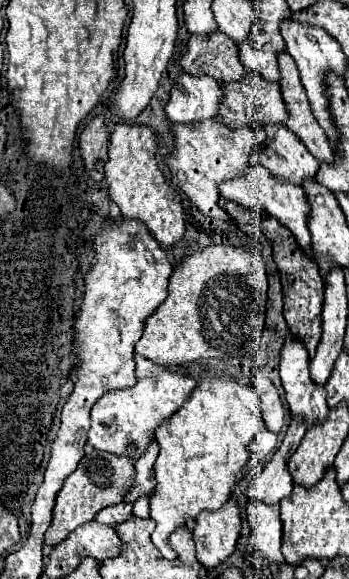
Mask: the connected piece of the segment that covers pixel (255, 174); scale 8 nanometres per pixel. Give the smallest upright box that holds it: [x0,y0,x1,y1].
[221,164,311,254]

